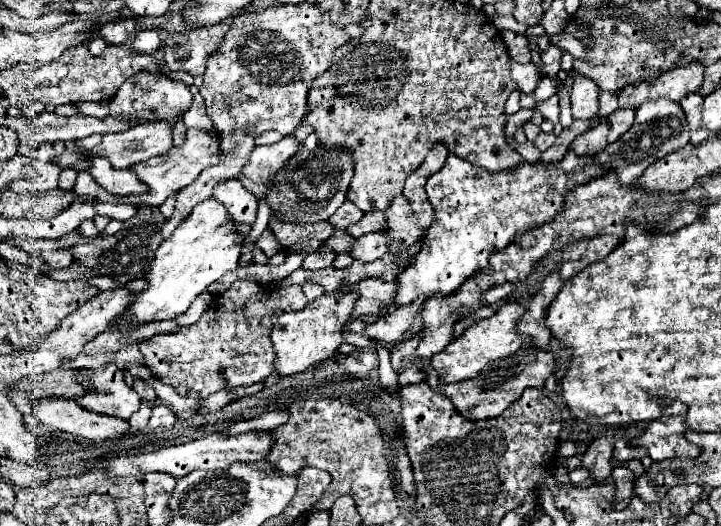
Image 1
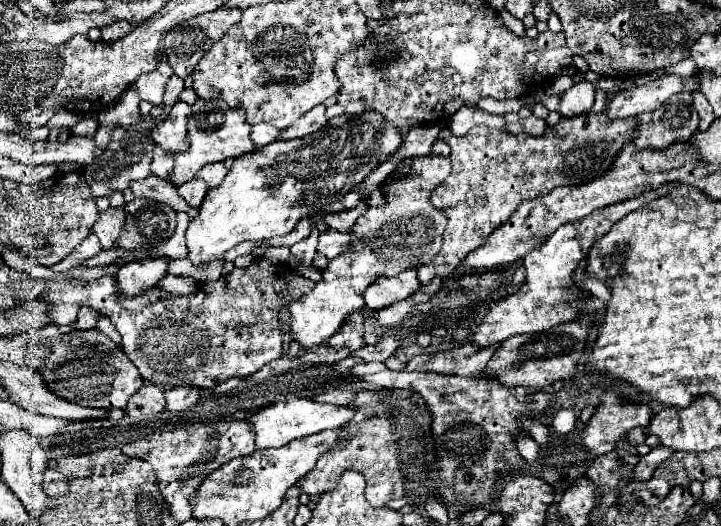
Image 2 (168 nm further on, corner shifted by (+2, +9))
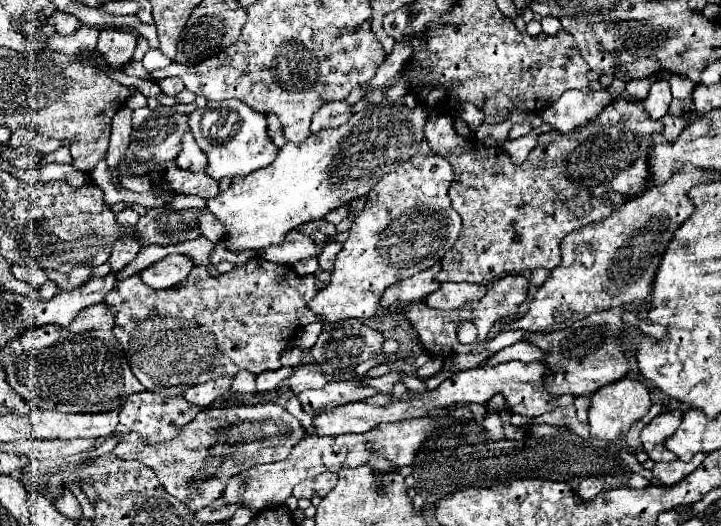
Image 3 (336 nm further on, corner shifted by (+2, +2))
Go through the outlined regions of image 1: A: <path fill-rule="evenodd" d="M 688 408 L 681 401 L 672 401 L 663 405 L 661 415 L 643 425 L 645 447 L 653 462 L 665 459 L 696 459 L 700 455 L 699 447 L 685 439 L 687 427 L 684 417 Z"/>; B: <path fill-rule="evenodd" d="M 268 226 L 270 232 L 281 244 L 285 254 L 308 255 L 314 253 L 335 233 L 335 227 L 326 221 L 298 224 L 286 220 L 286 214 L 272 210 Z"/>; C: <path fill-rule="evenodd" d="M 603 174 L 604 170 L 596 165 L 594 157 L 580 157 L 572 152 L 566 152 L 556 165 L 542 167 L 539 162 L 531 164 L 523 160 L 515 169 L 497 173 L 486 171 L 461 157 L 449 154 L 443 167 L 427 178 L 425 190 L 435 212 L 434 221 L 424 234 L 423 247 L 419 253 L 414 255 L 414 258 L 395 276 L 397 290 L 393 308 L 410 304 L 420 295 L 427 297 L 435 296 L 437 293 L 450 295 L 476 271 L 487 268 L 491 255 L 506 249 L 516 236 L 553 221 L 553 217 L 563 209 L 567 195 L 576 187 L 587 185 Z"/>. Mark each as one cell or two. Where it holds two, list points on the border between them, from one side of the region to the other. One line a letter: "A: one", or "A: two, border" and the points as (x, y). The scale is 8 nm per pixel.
A: one
B: one
C: one

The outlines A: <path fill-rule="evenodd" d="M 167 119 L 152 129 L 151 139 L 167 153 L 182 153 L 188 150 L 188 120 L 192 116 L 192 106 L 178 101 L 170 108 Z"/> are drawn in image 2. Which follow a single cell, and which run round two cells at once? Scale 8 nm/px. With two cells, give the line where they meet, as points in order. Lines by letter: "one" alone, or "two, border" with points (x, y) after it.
A: one

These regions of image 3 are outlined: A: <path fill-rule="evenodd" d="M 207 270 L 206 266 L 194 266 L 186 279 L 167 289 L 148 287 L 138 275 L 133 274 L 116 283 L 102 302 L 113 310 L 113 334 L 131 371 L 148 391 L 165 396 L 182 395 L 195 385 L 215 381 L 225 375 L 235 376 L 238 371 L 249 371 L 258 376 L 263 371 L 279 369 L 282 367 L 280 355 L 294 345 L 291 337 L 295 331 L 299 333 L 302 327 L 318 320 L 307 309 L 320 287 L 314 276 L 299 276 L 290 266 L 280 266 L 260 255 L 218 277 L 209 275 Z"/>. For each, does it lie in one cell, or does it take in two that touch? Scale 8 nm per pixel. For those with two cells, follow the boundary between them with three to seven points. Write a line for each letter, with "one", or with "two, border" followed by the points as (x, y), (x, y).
A: one

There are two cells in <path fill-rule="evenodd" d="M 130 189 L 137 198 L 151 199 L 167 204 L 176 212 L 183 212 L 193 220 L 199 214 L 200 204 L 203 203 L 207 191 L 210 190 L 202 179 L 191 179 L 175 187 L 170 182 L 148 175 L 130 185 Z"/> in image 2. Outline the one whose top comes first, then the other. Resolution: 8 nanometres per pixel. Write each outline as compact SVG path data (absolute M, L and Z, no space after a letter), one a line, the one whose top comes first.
M148 175L143 180L138 180L130 185L130 189L137 198L151 199L162 204L167 204L176 212L183 212L193 220L199 214L199 208L189 206L178 193L177 187L170 182Z
M195 178L178 186L177 190L189 206L199 208L200 204L203 203L205 195L207 195L207 191L210 189L205 181Z

